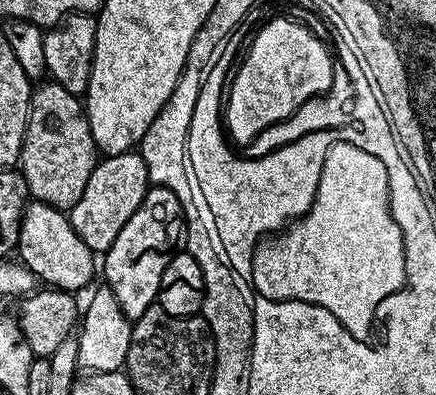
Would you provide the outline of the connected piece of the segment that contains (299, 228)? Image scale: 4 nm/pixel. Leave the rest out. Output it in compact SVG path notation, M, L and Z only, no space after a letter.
M349 142L331 145L310 210L282 232L264 239L255 249L252 268L259 288L267 292L267 300L300 300L321 306L355 340L367 340L377 306L402 287L405 280L403 239L391 216L389 174L381 160Z

